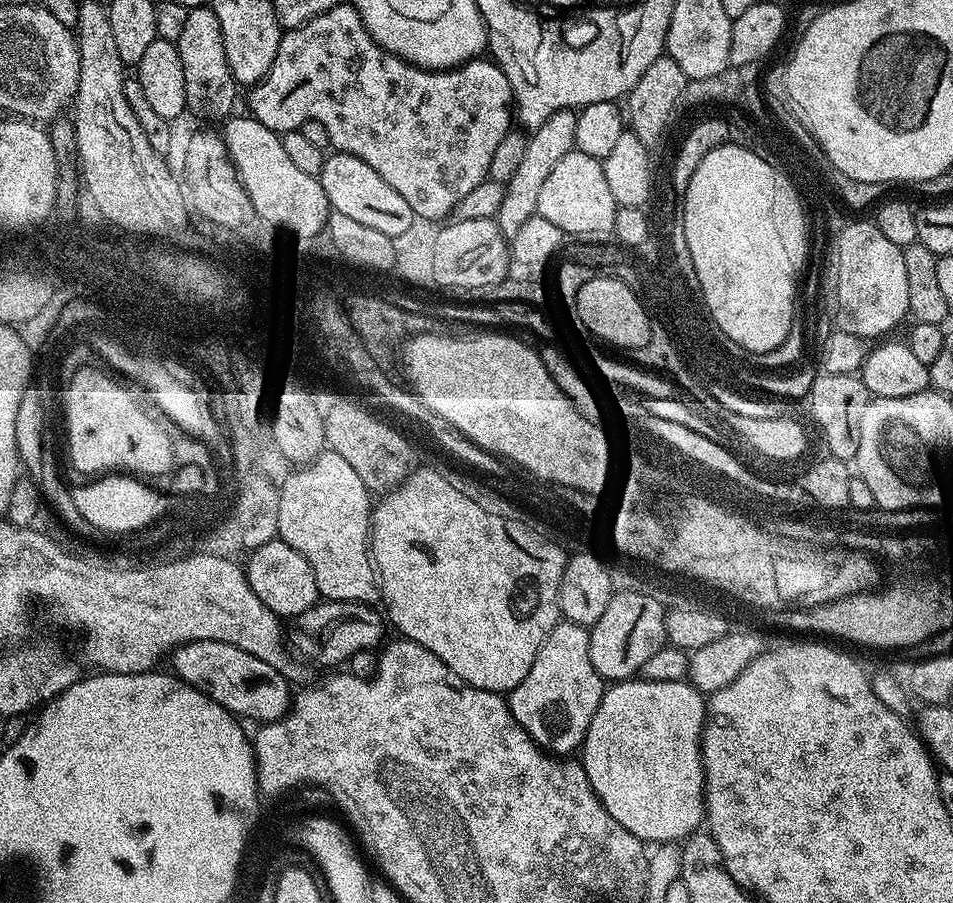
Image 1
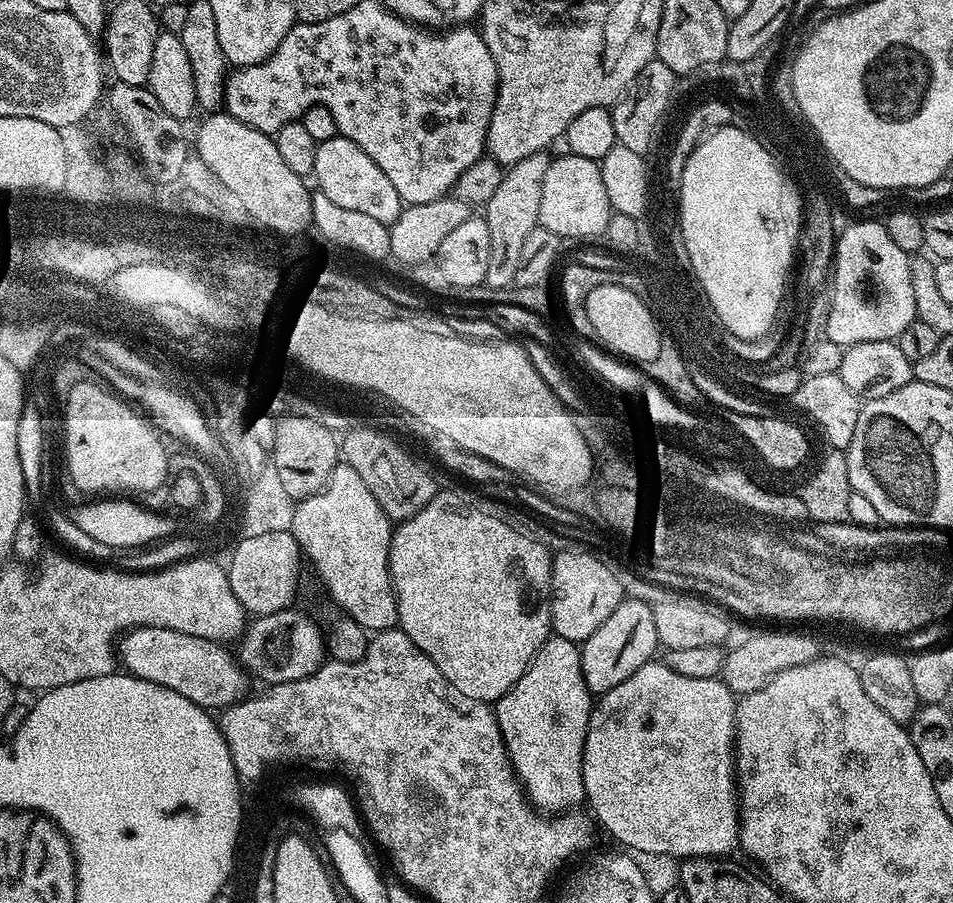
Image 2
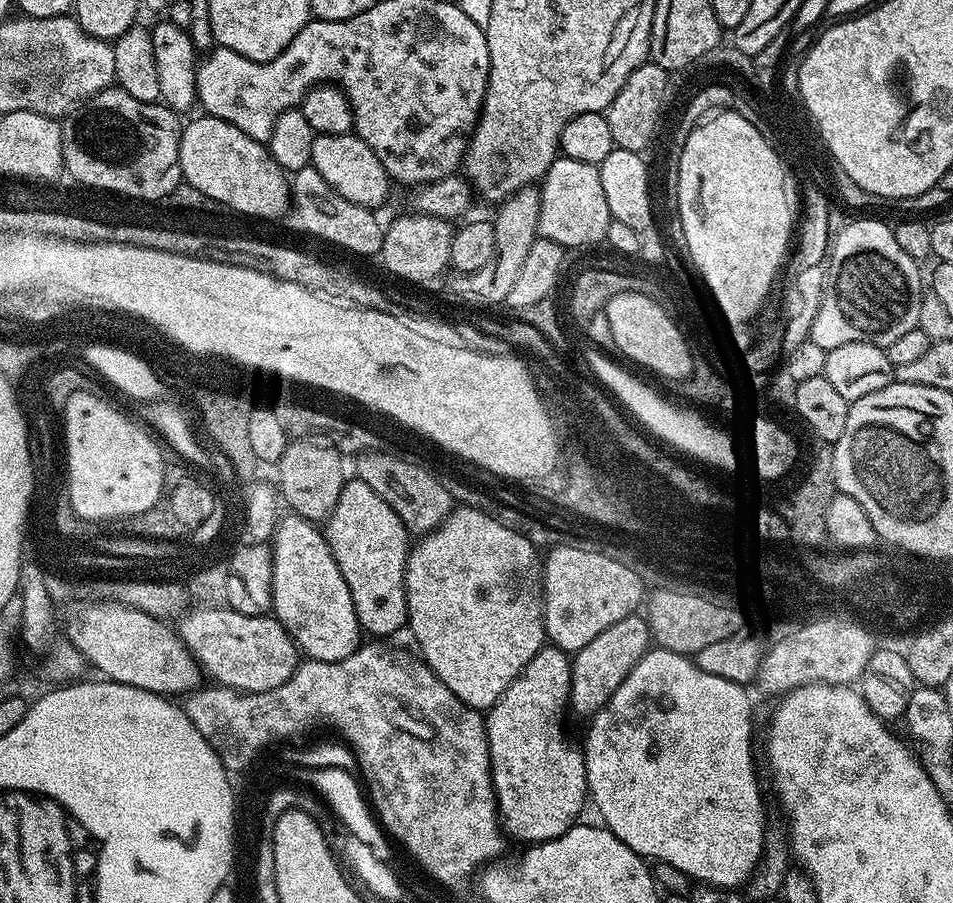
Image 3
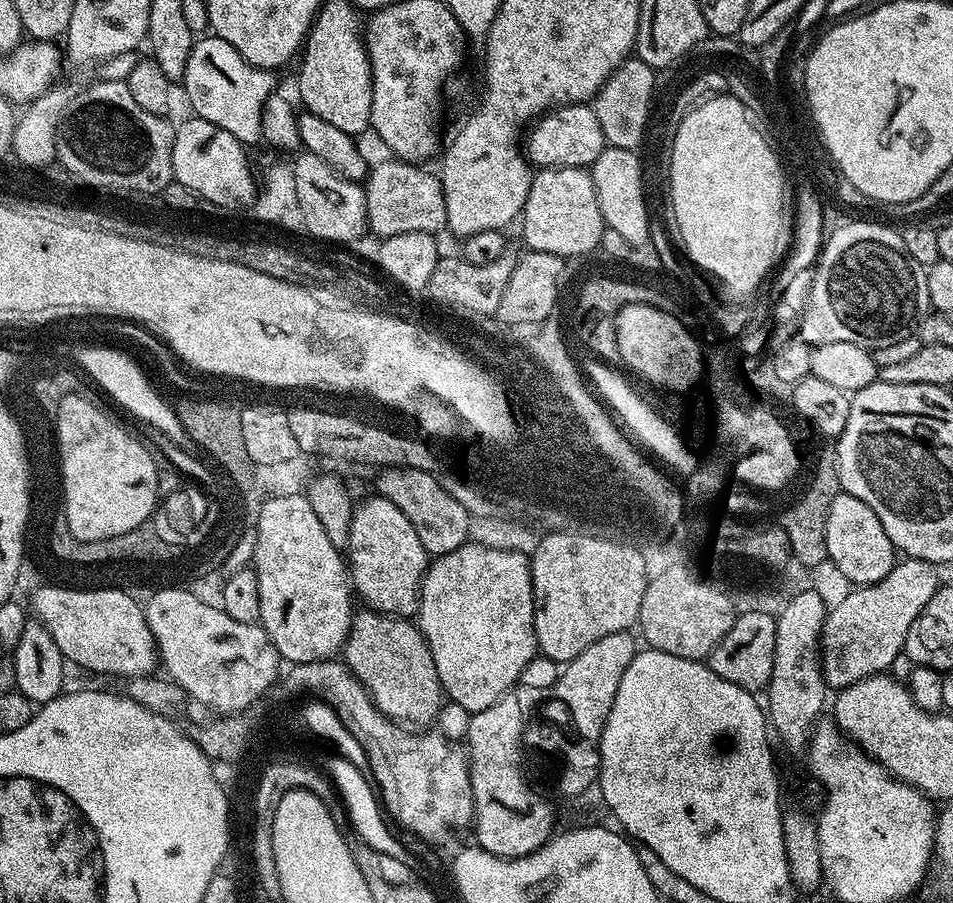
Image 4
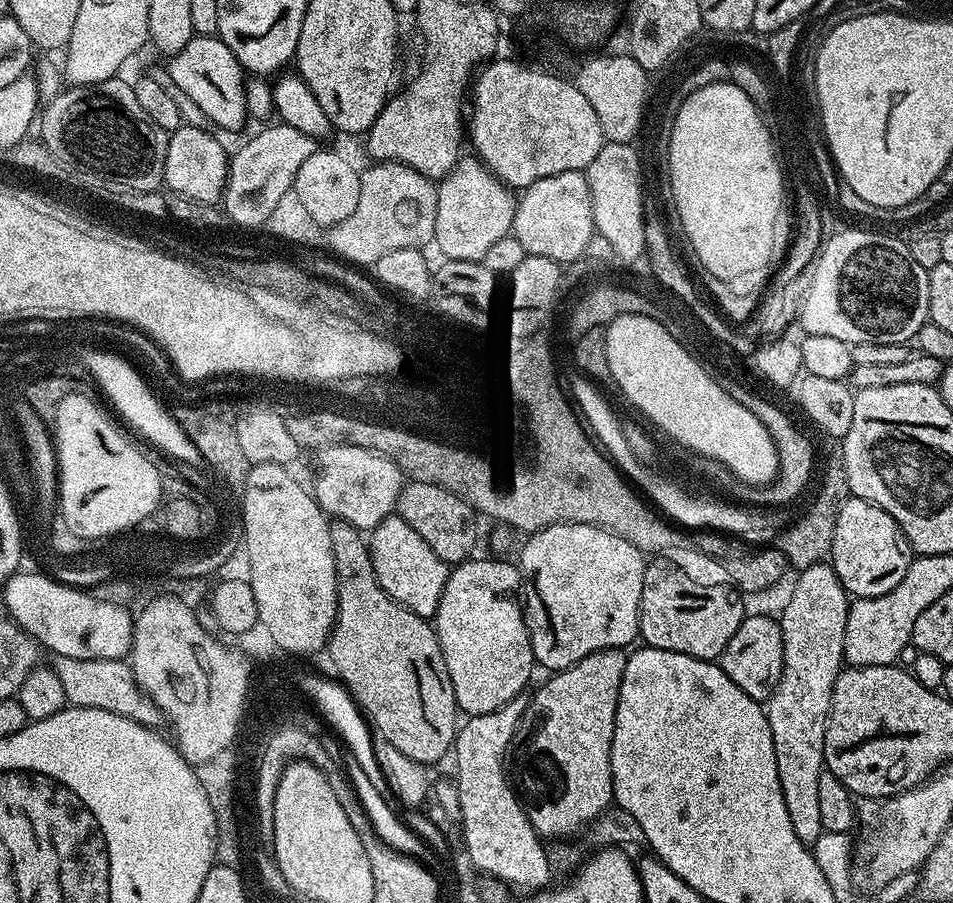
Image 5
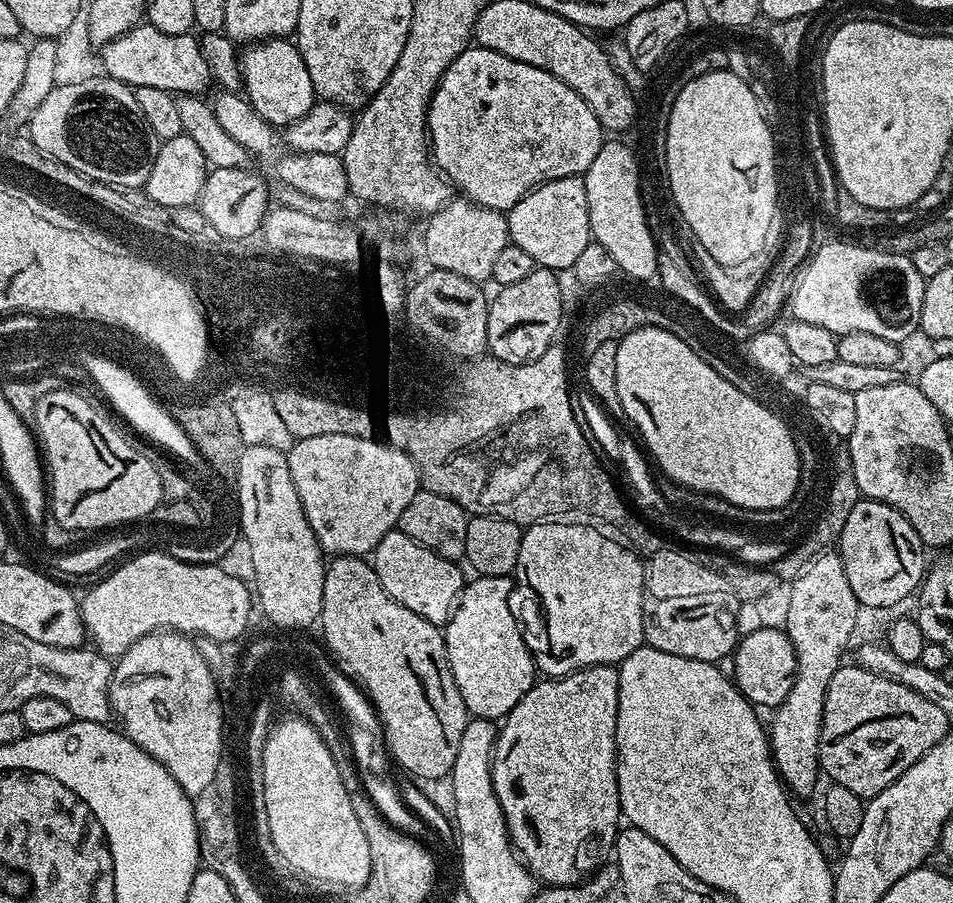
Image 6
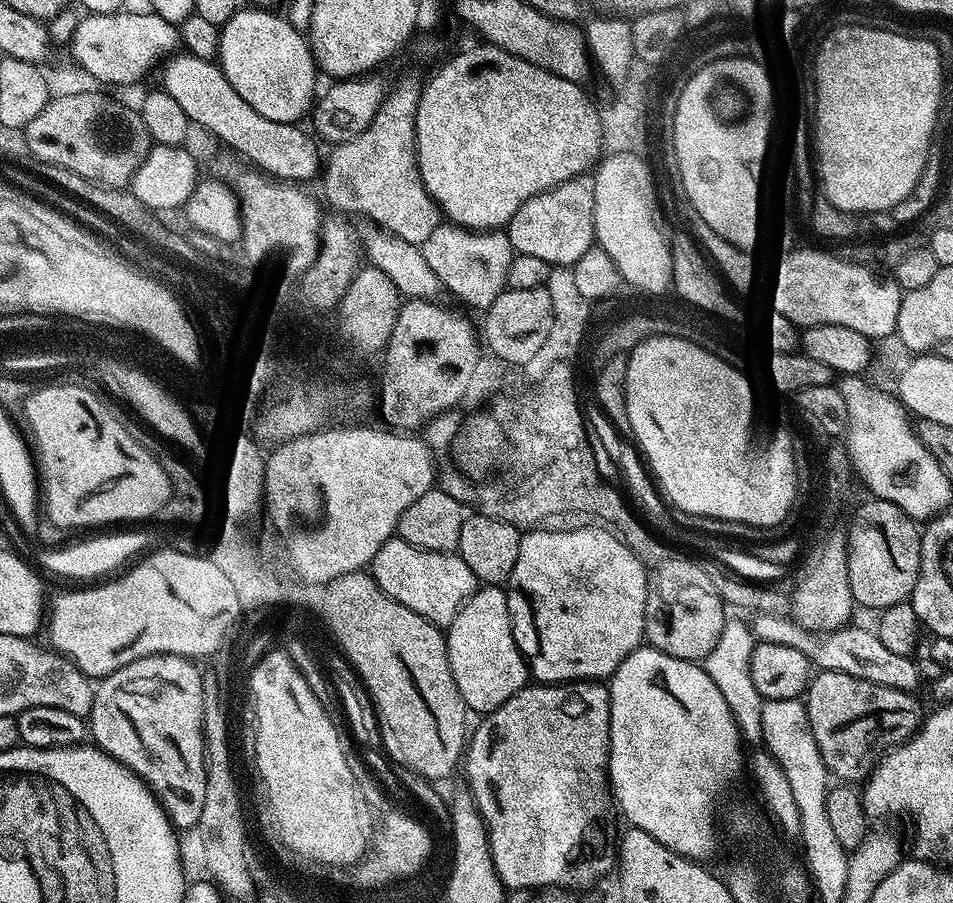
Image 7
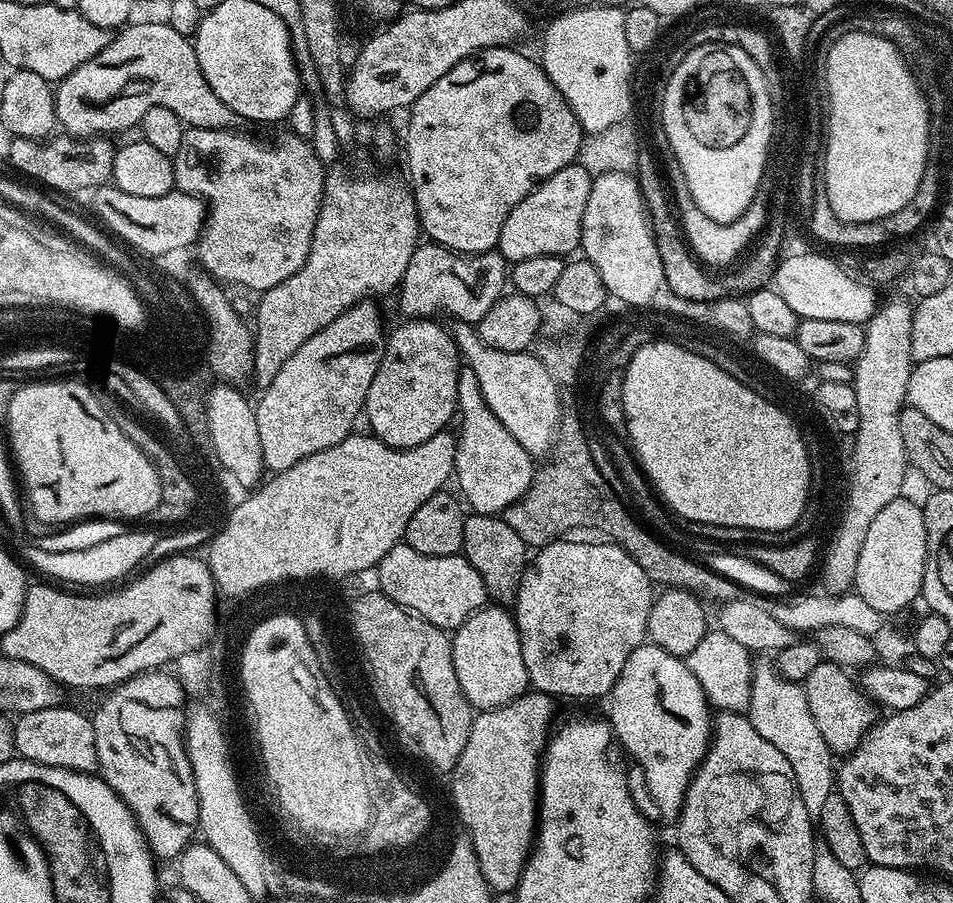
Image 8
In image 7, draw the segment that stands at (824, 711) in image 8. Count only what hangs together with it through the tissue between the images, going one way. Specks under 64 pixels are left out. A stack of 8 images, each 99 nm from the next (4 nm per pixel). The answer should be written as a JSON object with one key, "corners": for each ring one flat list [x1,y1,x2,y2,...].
{"corners":[[817,671,808,681,808,721,829,773,840,782,867,780,880,757,904,743,920,727,922,711,916,698,911,692,878,686,854,678,854,674]]}

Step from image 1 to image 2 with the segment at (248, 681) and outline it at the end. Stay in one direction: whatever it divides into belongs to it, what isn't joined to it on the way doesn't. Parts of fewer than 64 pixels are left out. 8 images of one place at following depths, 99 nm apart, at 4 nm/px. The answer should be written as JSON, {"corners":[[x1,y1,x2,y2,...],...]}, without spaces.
{"corners":[[134,628,123,637,118,660,129,676,166,686,166,690,190,698,190,702,205,710,223,710,249,695,250,681,244,665,224,648,227,647,223,643,182,634,178,630]]}

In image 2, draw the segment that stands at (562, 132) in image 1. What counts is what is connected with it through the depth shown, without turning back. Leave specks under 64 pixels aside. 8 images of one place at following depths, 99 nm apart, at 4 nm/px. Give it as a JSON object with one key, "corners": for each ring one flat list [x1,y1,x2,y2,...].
{"corners":[[547,151,535,152,530,154,530,158,522,158,522,162,511,165,490,202,483,205,482,218,490,230,490,266,486,266,484,278,484,284,489,288,506,288,516,279,522,242,526,242,540,222,542,182,546,182,546,170,550,170,553,161,553,157,548,155]]}

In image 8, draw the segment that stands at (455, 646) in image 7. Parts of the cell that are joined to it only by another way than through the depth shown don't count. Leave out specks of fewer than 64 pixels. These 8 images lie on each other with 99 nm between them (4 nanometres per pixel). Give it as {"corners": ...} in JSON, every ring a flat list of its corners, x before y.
{"corners":[[507,607,479,608,463,626,451,633,451,637,454,674,458,678,458,686,462,686,462,694,466,694,473,709,500,708,529,691,520,632,516,629,513,613]]}

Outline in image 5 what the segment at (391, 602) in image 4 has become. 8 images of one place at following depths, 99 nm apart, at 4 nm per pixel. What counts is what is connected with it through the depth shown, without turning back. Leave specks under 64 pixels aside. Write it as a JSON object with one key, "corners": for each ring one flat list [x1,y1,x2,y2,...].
{"corners":[[390,515,379,526,371,529,367,541,368,552,372,556,374,574,394,602,398,602,408,612,413,612,425,618,435,617,438,602,442,598,442,590,448,581,449,565,445,564,426,542,406,526,406,522,398,515]]}

